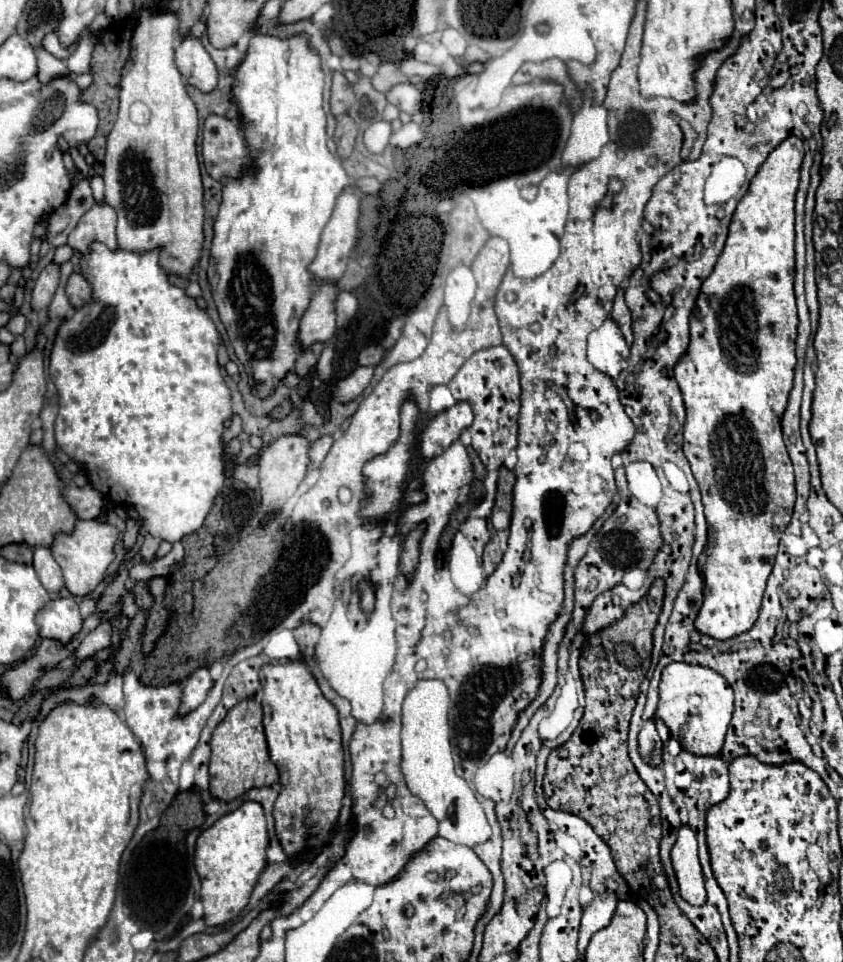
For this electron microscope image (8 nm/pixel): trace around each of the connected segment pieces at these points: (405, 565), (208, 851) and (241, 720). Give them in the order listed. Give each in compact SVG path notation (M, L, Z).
M417 524L405 538L405 546L399 558L399 570L405 574L407 580L411 580L417 564L419 564L419 542L425 532L425 524Z
M245 800L237 810L227 812L199 834L195 844L195 870L201 878L201 902L205 906L207 926L223 926L247 906L257 876L267 864L267 844L269 834L263 806L253 800Z
M245 698L237 702L227 716L217 724L211 734L211 760L209 760L209 776L211 776L211 794L213 798L231 802L241 796L245 790L271 786L279 782L277 766L269 758L267 740L263 732L263 710L255 698Z

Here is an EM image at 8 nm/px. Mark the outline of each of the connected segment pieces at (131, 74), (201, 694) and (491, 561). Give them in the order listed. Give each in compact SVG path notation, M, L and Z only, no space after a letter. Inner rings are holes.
M143 10L131 40L131 54L121 74L119 116L107 136L103 160L105 202L117 212L117 244L123 250L145 252L163 248L161 266L169 274L187 276L195 268L203 246L203 186L197 162L197 110L187 96L185 82L173 62L177 18L171 12L151 14Z
M199 668L189 676L189 682L183 682L183 706L179 706L179 714L189 714L195 710L207 696L209 688L213 686L209 668Z
M491 528L491 540L487 542L485 552L483 552L485 574L491 574L495 570L495 566L503 558L505 548L507 548L507 530L495 530L495 528Z

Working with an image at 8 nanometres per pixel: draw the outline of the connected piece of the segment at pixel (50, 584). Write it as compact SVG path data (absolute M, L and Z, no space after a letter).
M33 548L35 552L35 560L33 560L33 568L43 584L43 588L49 594L57 594L63 588L63 574L59 564L55 562L55 558L51 556L49 548Z

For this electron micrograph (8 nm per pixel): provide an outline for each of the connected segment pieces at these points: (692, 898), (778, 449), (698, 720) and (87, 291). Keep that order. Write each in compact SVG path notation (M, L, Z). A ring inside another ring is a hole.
M683 824L677 834L677 842L671 850L671 862L675 868L675 876L679 882L679 894L689 904L701 906L705 904L705 886L703 872L697 858L697 838L691 826Z
M797 136L785 138L759 166L747 194L739 200L731 218L723 254L713 272L705 278L689 318L691 340L685 356L675 364L673 376L681 388L687 418L683 430L683 452L699 484L709 540L699 556L703 578L703 606L695 628L711 638L729 640L747 632L761 608L765 582L771 574L781 532L787 528L795 504L795 476L791 458L781 436L781 416L793 386L797 306L793 294L795 276L795 192L803 162L803 142Z
M671 662L663 668L661 682L659 682L657 718L661 718L667 724L667 728L671 730L671 736L675 736L683 748L687 748L689 752L699 754L699 756L719 754L723 740L725 740L727 726L731 722L731 714L733 714L733 690L721 674L717 674L711 668L693 666L693 664L685 664L685 662Z
M71 274L69 276L65 292L67 292L69 302L75 308L81 308L81 306L85 306L91 300L91 286L89 286L89 282L81 274Z

